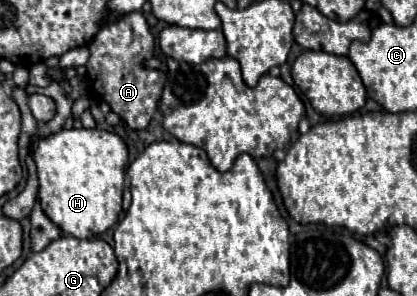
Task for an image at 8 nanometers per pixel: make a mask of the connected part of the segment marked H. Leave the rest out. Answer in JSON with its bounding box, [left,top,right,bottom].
[35,129,129,239]

